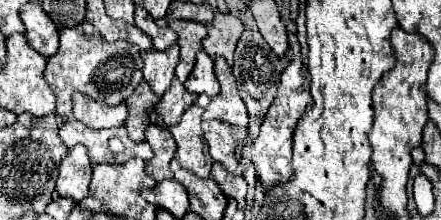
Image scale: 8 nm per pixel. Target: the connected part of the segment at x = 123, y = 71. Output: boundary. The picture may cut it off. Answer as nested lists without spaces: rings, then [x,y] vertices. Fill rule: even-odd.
[[[81,23],[77,27],[67,27],[59,31],[59,51],[47,59],[45,81],[55,91],[57,115],[67,120],[74,119],[72,114],[73,91],[85,93],[95,101],[107,105],[125,103],[133,89],[143,81],[143,59],[139,47],[127,41],[107,43],[91,23]]]

